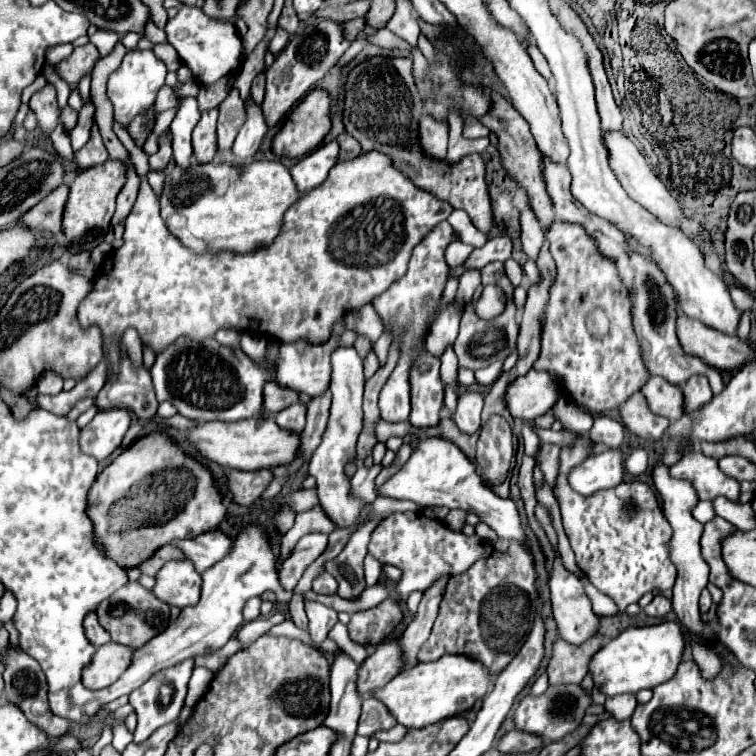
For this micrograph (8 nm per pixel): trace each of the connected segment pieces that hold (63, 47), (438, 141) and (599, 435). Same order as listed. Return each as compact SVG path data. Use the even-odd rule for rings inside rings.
M60 44L60 46L50 48L50 50L48 50L48 54L46 54L46 58L48 58L48 62L50 62L50 64L58 64L58 62L66 60L66 58L72 54L72 50L74 50L74 46L72 46L72 44Z
M422 114L420 118L420 144L432 158L444 160L448 148L448 122L436 122L430 114Z
M596 416L588 436L596 444L604 444L608 448L620 448L624 442L624 426L608 416Z

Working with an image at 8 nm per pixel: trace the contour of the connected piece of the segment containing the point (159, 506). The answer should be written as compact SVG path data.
M152 432L138 438L98 474L88 494L88 516L94 522L96 540L108 548L110 558L120 566L138 566L142 560L150 558L154 550L176 538L194 538L218 528L228 512L222 498L224 496L218 486L214 486L212 472L204 464L186 454L166 432Z

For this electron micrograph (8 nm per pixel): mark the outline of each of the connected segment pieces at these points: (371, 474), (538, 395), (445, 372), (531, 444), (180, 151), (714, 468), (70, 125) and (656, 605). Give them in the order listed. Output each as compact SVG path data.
M372 466L372 468L358 468L356 474L350 478L352 484L352 494L354 498L362 498L362 502L370 504L376 500L376 492L374 492L374 478L378 476L378 472L382 470L382 466Z
M538 370L518 376L506 392L510 414L526 422L550 412L558 398L562 398L562 384L554 382L550 374L542 374Z
M448 346L448 348L442 352L440 360L442 360L442 366L440 366L440 376L442 376L442 380L444 380L446 384L452 384L452 386L456 386L456 384L458 384L458 382L456 382L458 360L456 360L456 354L454 354L452 346Z
M524 424L524 428L522 428L522 436L524 436L524 446L526 446L526 454L530 454L530 456L534 456L536 454L536 450L538 450L538 436L532 432L532 428L530 428L530 424Z
M182 98L178 112L170 125L173 158L180 170L186 170L190 166L190 156L192 156L190 136L194 126L198 124L198 118L200 118L200 108L196 98Z
M694 448L690 454L680 458L672 466L674 478L690 480L698 492L700 500L706 500L708 494L722 494L732 502L740 500L740 482L726 476L714 458L708 458L700 452L700 448Z
M66 104L66 108L62 110L60 120L62 120L62 128L64 128L64 132L70 134L70 132L76 128L76 124L78 124L78 112L72 110L72 108Z
M656 594L654 600L644 608L648 616L666 616L670 610L672 610L672 602L660 594Z

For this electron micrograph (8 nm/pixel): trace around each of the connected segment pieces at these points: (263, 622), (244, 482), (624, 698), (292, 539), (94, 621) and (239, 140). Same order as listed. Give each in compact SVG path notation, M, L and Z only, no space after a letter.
M284 613L269 614L260 616L252 622L245 623L237 632L236 638L242 642L241 650L246 649L258 637L265 634L272 626L282 623L286 619Z
M232 470L228 474L228 488L230 488L236 504L248 506L264 494L266 486L270 486L272 480L274 480L272 470L256 470L256 472Z
M622 694L618 698L608 698L604 708L616 718L616 720L630 720L634 708L636 708L636 698L632 694Z
M314 506L306 512L296 514L296 522L294 526L282 536L282 550L280 550L280 558L284 558L286 554L290 554L290 550L294 548L294 544L310 532L322 532L322 534L330 534L334 532L334 522L330 522L330 518L326 518L326 514L322 514L322 506Z
M88 612L86 618L84 618L84 630L86 630L86 638L90 640L90 644L94 648L110 642L110 636L106 634L106 630L98 624L98 618L96 618L96 612Z
M250 100L248 106L246 106L246 112L248 112L248 120L240 128L240 132L236 136L236 142L232 146L232 156L236 158L238 166L244 166L246 162L250 162L248 158L254 158L254 154L258 152L258 148L262 144L262 138L264 138L264 134L268 130L266 124L264 124L260 106L256 106Z

